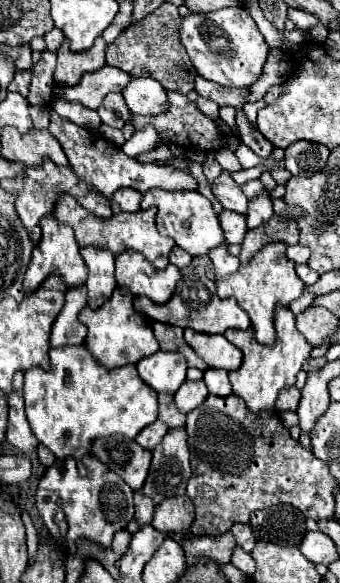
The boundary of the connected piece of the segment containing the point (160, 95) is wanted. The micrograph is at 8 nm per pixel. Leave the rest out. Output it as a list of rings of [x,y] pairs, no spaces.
[[[131,78],[123,98],[133,114],[159,114],[167,108],[167,90],[153,78]]]

